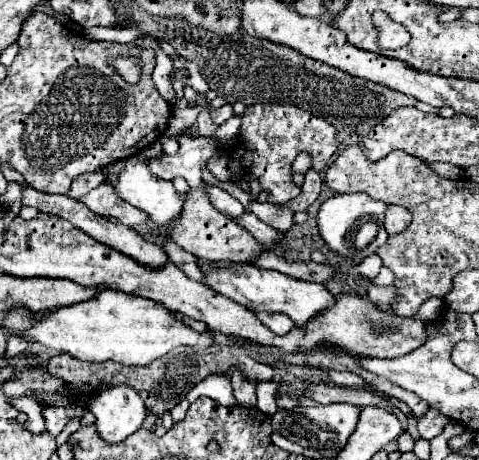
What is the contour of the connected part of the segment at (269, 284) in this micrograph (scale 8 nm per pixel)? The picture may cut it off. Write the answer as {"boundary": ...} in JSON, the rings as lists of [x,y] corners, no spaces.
{"boundary":[[[199,259],[199,267],[205,273],[205,285],[213,291],[229,297],[239,305],[247,305],[251,311],[267,311],[267,313],[285,313],[291,315],[295,327],[307,325],[319,313],[331,309],[335,305],[335,297],[325,289],[325,285],[311,281],[295,281],[295,277],[287,277],[285,273],[275,273],[269,269],[259,269],[251,263],[229,263],[229,261],[205,261]]]}

